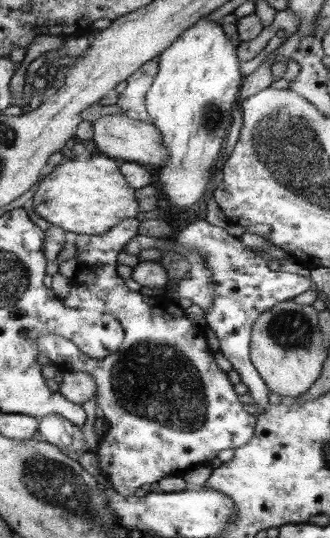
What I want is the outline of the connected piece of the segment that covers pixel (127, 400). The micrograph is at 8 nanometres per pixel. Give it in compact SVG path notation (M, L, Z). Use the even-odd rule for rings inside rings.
M139 220L123 221L105 234L91 236L78 235L75 238L76 260L79 269L72 278L73 286L85 286L89 294L72 294L65 299L65 306L74 309L99 310L113 315L124 327L125 344L121 345L115 357L98 360L81 352L71 340L52 334L42 334L36 338L36 347L41 354L48 356L53 364L63 370L81 371L94 376L97 383L96 406L103 412L109 429L101 437L102 448L98 448L101 472L105 472L113 483L113 488L125 496L135 494L137 488L153 484L168 476L183 477L186 472L217 458L217 452L227 448L244 447L255 434L255 416L243 410L233 384L227 374L215 364L213 351L207 346L205 334L185 316L185 310L178 300L164 298L162 293L145 298L143 294L129 292L123 284L123 277L115 270L117 256L138 233Z

